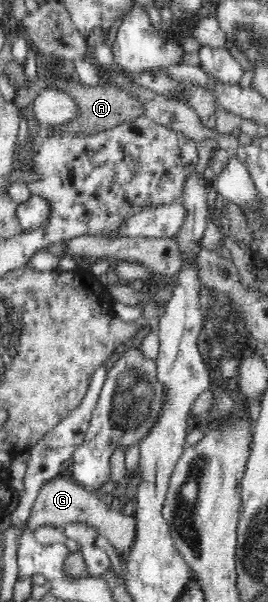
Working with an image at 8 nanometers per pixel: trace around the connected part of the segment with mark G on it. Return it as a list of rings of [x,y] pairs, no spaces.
[[[58,476],[43,485],[40,491],[39,503],[32,508],[29,516],[29,526],[33,533],[42,525],[55,525],[64,529],[70,523],[85,523],[98,530],[99,534],[108,538],[114,549],[119,554],[122,563],[126,563],[126,557],[130,555],[130,547],[136,538],[136,521],[132,517],[126,517],[118,508],[111,506],[93,490],[80,486],[72,478],[64,479]]]

